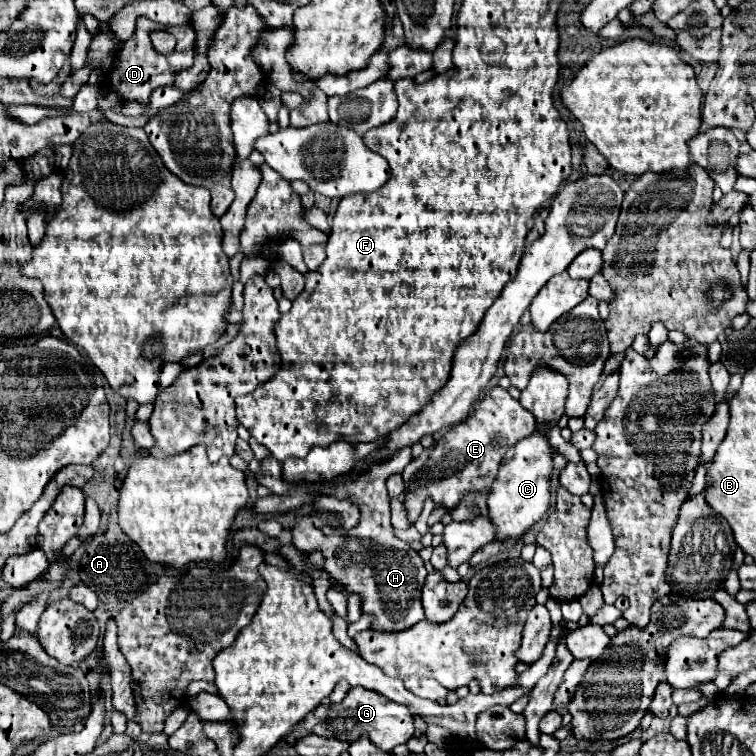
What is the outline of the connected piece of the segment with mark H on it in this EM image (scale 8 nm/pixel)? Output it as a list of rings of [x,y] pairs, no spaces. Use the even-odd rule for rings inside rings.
[[[405,446],[387,460],[361,458],[353,472],[337,476],[329,482],[313,482],[313,488],[317,486],[319,492],[335,498],[347,498],[361,510],[361,522],[357,528],[349,530],[349,534],[323,536],[321,530],[313,526],[309,516],[301,516],[295,528],[291,528],[291,544],[301,552],[321,550],[325,556],[325,568],[329,576],[333,580],[339,580],[347,588],[347,592],[361,594],[363,612],[375,616],[373,630],[381,632],[405,630],[425,618],[421,608],[421,586],[425,582],[427,570],[423,566],[421,556],[415,550],[411,550],[409,544],[397,540],[397,536],[393,534],[391,504],[385,488],[385,480],[391,474],[401,474],[403,468],[411,462],[411,458],[411,448]],[[379,546],[385,546],[385,550],[377,550]]]

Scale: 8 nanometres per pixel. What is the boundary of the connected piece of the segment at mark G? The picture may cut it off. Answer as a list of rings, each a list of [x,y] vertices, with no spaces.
[[[361,686],[351,688],[347,692],[347,696],[343,698],[343,702],[331,704],[329,708],[327,708],[327,704],[321,704],[313,714],[319,720],[317,726],[313,728],[315,734],[339,738],[345,742],[355,742],[357,738],[367,734],[375,746],[379,746],[381,750],[387,750],[387,752],[391,752],[397,744],[405,744],[415,732],[415,720],[409,714],[407,706],[391,702],[385,696],[381,696],[373,690],[365,690]]]

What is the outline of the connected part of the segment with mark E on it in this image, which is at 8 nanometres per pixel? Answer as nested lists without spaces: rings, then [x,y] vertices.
[[[495,386],[487,390],[483,400],[475,404],[469,418],[465,418],[465,422],[457,422],[453,430],[447,430],[441,436],[427,466],[417,476],[417,480],[409,484],[409,492],[405,494],[403,502],[409,512],[409,522],[413,524],[417,520],[427,496],[433,498],[435,504],[445,504],[449,510],[453,510],[465,492],[489,490],[505,450],[535,430],[537,420],[533,414],[529,414],[529,410],[525,410],[519,400],[511,398],[505,388]]]

